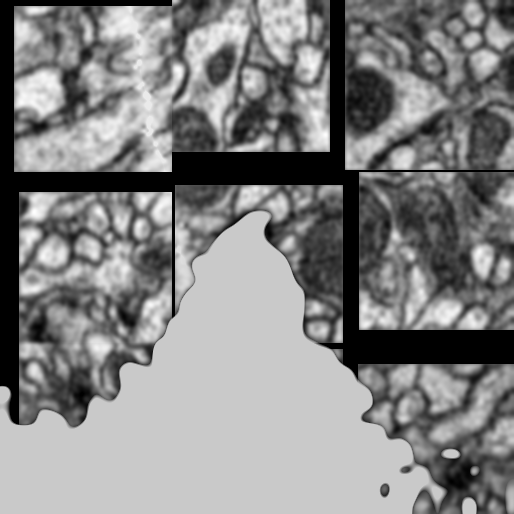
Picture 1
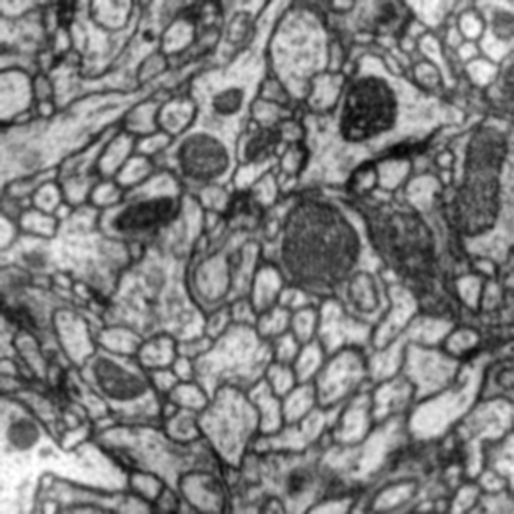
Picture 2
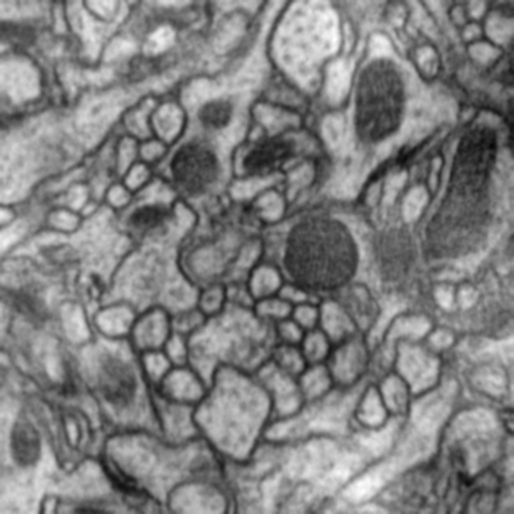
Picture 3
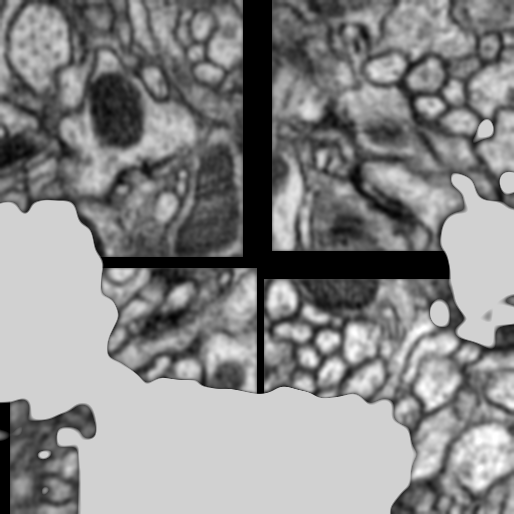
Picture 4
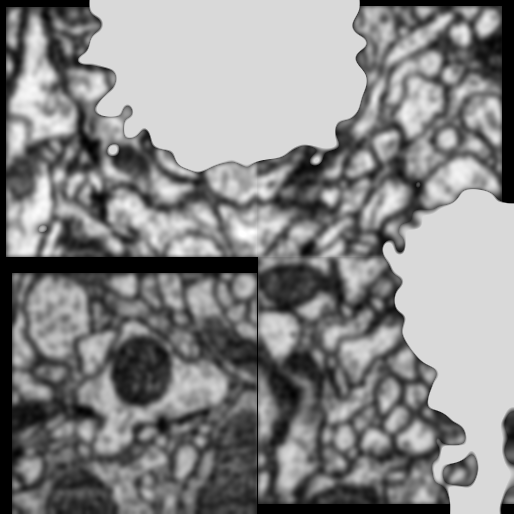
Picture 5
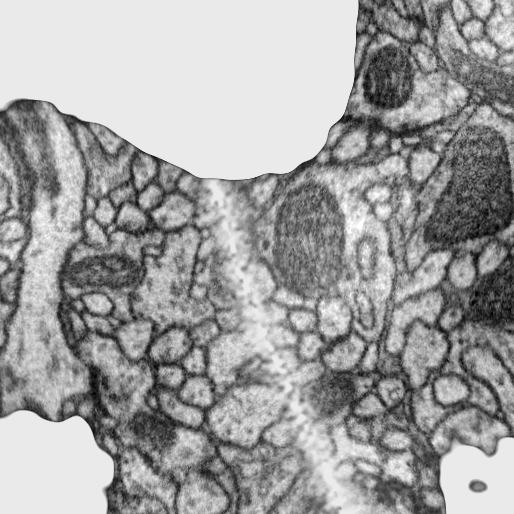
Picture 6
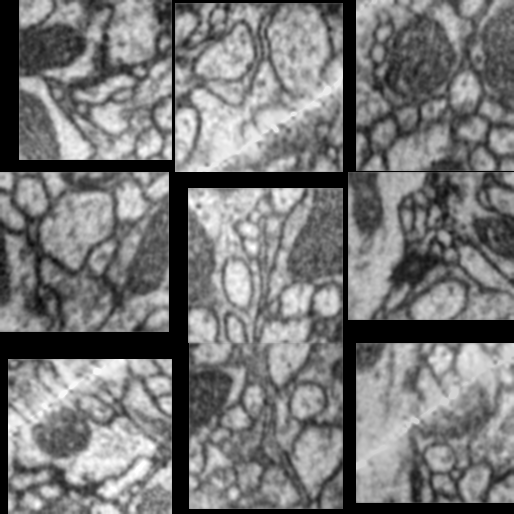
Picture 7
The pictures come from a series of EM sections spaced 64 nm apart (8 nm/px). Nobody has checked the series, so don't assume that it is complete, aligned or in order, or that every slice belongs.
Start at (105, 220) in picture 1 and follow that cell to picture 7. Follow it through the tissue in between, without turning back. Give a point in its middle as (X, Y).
(441, 356)

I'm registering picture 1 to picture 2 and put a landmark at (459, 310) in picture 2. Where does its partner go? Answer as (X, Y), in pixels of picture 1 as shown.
(474, 284)

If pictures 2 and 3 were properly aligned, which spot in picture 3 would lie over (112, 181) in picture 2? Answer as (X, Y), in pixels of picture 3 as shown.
(122, 184)

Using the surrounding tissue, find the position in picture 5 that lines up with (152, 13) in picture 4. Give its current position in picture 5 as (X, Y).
(185, 277)

